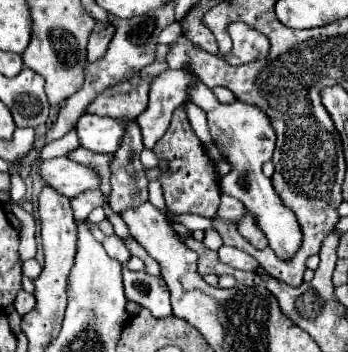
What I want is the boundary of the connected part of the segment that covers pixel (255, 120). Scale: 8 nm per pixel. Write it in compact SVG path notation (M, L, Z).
M198 82L196 86L190 86L188 94L190 94L190 102L194 102L202 110L206 110L212 138L214 138L220 154L232 164L230 174L226 174L220 180L222 192L242 200L246 210L256 216L256 222L258 222L260 230L266 234L268 244L276 252L276 256L280 256L284 260L292 258L302 242L298 222L296 222L294 214L276 196L270 178L266 178L262 174L262 164L272 158L274 142L276 142L276 132L272 128L272 122L268 120L268 116L264 116L264 112L260 112L260 108L242 104L240 100L236 100L236 104L220 104L218 98L212 94L212 90L208 86L204 86L202 82Z

